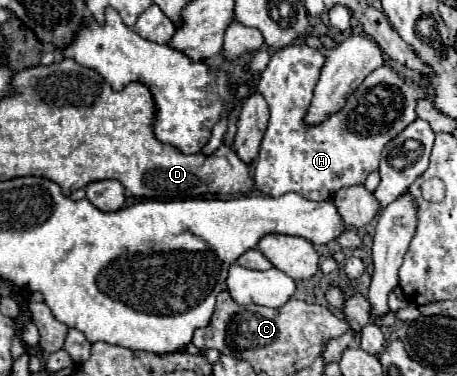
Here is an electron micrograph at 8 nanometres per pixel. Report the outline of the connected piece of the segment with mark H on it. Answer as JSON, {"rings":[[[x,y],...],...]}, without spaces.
{"rings":[[[291,44],[273,52],[257,84],[257,90],[269,104],[269,126],[261,142],[261,158],[257,156],[255,160],[253,178],[255,188],[267,196],[297,192],[309,200],[329,200],[333,192],[345,186],[363,184],[379,168],[385,144],[417,118],[417,100],[429,98],[427,82],[413,82],[391,66],[381,66],[361,82],[341,112],[331,114],[319,124],[307,124],[305,114],[323,64],[325,56],[321,50]]]}

